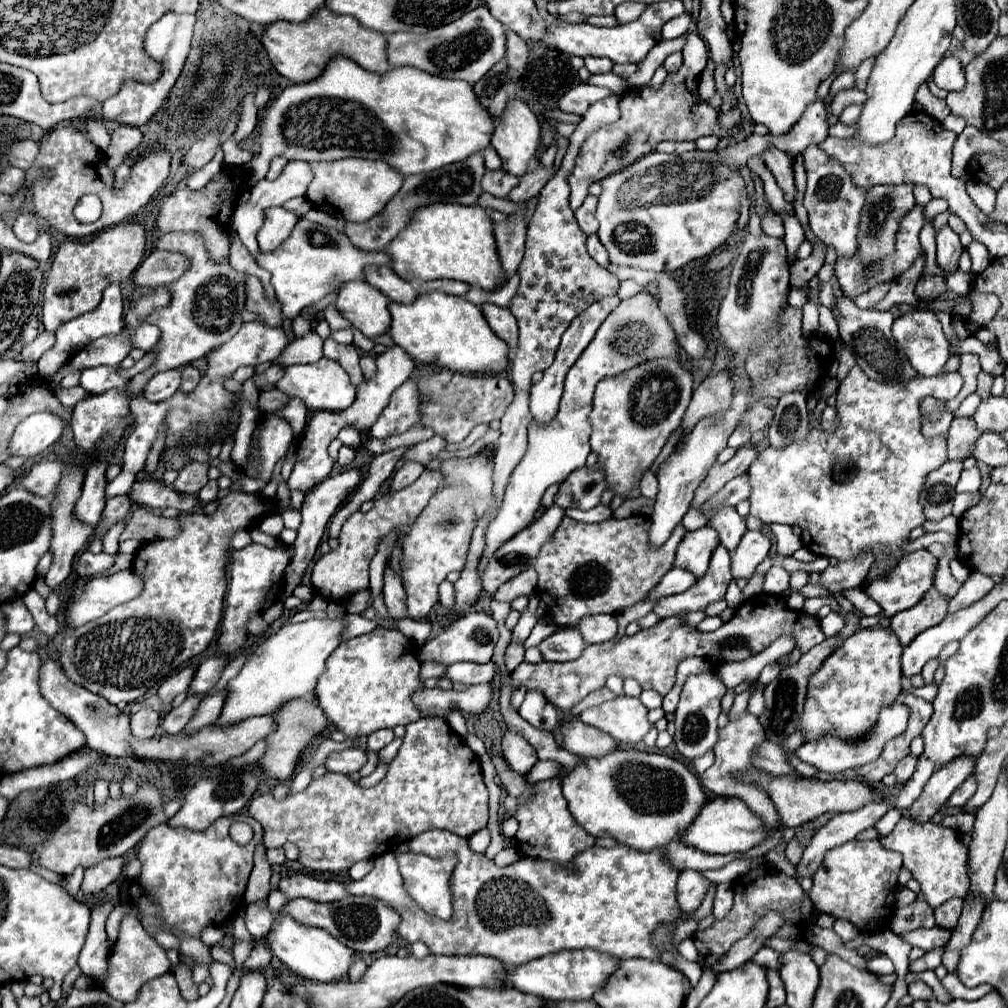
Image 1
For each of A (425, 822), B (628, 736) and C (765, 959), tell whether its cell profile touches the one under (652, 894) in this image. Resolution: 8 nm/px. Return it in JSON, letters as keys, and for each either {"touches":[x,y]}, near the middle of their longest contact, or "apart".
{"A":{"touches":[439,829]},"B":"apart","C":"apart"}

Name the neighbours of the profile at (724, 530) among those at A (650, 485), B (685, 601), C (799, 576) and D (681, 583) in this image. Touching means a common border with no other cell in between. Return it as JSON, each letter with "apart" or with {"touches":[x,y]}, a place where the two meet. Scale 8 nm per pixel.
{"A":"apart","B":{"touches":[724,547]},"C":"apart","D":"apart"}

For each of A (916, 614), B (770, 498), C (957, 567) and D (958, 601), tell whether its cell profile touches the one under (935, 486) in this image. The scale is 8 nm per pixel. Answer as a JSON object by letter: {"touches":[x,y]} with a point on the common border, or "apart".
{"A":"apart","B":{"touches":[923,487]},"C":"apart","D":"apart"}

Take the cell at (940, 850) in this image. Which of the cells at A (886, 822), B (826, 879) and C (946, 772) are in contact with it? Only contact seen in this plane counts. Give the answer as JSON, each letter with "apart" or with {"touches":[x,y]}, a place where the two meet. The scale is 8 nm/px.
{"A":{"touches":[893,829]},"B":{"touches":[892,850]},"C":{"touches":[920,822]}}

